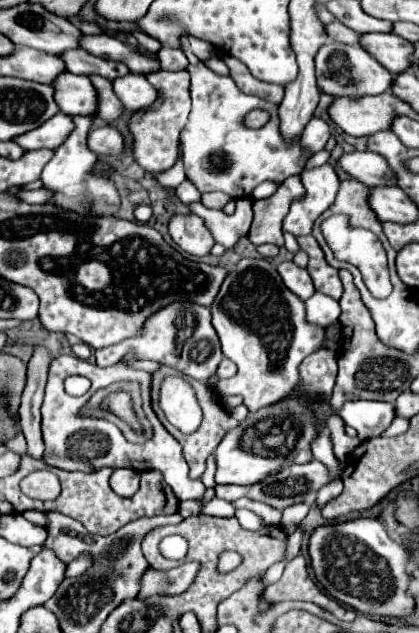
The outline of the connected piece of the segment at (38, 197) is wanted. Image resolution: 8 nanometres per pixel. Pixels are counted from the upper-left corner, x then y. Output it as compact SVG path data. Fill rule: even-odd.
M21 189L16 197L19 200L27 202L29 204L45 204L51 200L52 197L51 191L47 191L46 189L38 189L38 190L24 190Z

